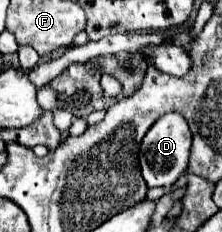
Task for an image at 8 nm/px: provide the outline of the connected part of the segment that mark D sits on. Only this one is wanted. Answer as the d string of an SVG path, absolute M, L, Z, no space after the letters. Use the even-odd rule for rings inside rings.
M167 113L159 117L143 137L139 149L139 165L143 179L147 181L147 187L171 187L181 177L181 173L187 171L189 149L191 149L191 131L185 117L179 113Z

